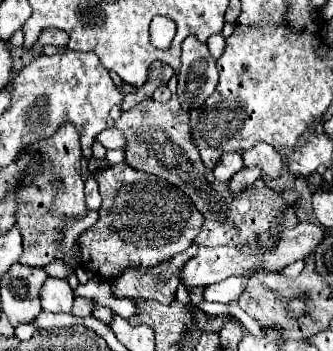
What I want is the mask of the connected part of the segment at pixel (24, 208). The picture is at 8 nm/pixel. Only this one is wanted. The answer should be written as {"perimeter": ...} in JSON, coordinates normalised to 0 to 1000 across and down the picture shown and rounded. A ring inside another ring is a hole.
{"perimeter":[[[192,348],[162,387],[120,399],[108,422],[138,427],[132,444],[150,439],[150,473],[132,479],[132,490],[108,507],[78,507],[78,530],[54,547],[54,604],[48,604],[48,638],[60,644],[66,678],[72,678],[72,718],[54,746],[96,758],[96,764],[132,764],[150,746],[162,746],[162,724],[180,707],[186,661],[198,632],[240,627],[264,610],[258,575],[252,575],[252,519],[240,507],[240,456],[246,456],[246,422],[240,422],[240,387],[216,348]]]}

